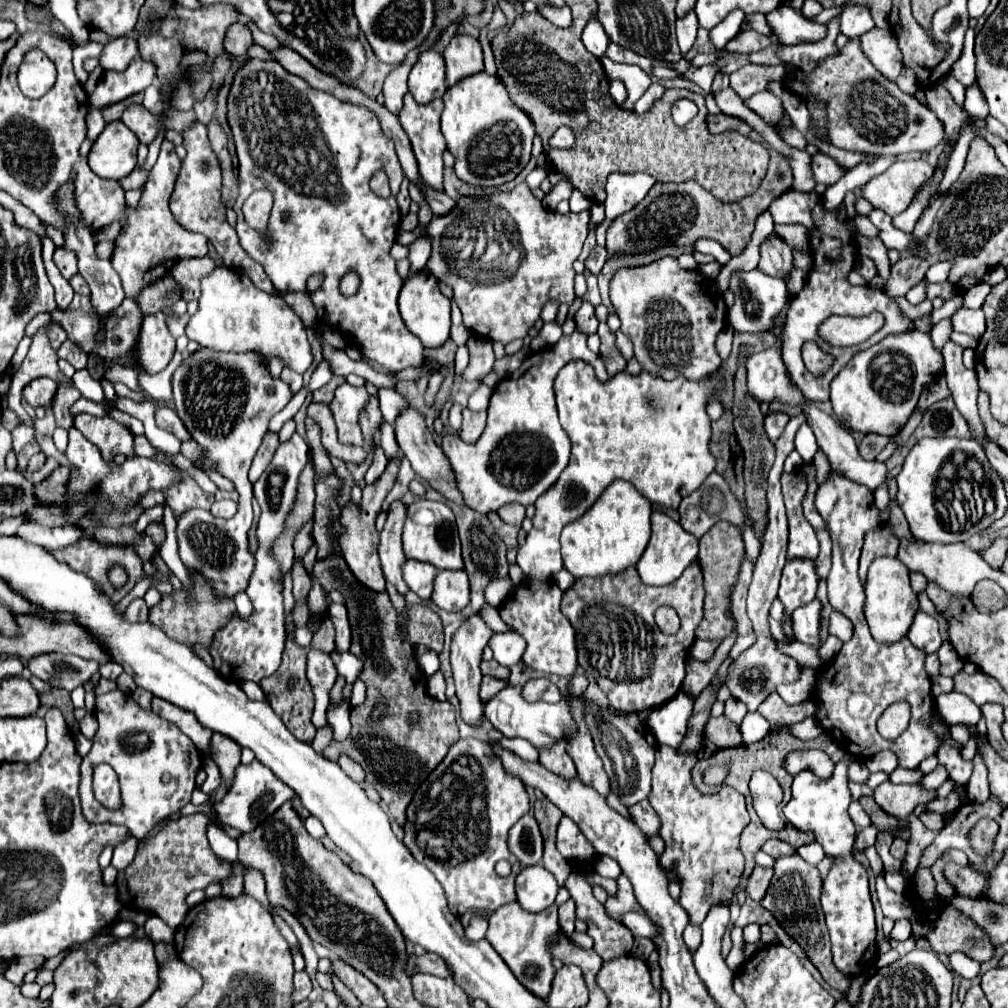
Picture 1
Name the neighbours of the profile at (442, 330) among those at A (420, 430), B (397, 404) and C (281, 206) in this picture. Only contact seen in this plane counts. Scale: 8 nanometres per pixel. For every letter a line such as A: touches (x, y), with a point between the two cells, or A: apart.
A: apart
B: apart
C: touches (404, 321)

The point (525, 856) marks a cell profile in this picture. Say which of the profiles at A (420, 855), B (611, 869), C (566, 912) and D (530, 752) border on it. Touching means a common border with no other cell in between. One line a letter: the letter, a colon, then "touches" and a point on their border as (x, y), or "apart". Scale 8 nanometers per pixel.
A: touches (507, 844)
B: apart
C: apart
D: apart

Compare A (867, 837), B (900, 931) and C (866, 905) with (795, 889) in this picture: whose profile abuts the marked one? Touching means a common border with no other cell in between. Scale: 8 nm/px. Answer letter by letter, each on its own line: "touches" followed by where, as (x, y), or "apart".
A: apart
B: apart
C: touches (829, 935)

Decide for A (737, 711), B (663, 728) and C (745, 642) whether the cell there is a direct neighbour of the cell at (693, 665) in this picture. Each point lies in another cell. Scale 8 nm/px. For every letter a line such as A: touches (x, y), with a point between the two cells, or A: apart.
A: apart
B: touches (687, 694)
C: touches (732, 646)

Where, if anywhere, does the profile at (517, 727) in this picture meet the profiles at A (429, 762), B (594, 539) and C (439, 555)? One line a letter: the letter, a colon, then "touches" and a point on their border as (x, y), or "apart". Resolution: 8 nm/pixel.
A: apart
B: apart
C: apart

